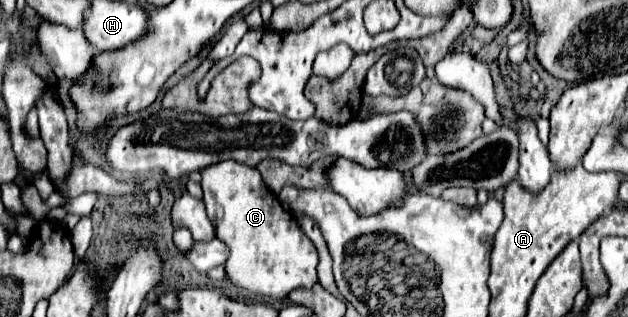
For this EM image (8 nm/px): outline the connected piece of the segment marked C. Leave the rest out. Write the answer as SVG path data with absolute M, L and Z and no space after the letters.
M224 161L202 171L202 189L208 217L216 225L216 237L230 247L226 277L252 293L284 299L294 289L308 289L318 283L318 251L298 221L282 209L278 197L268 191L254 167Z

